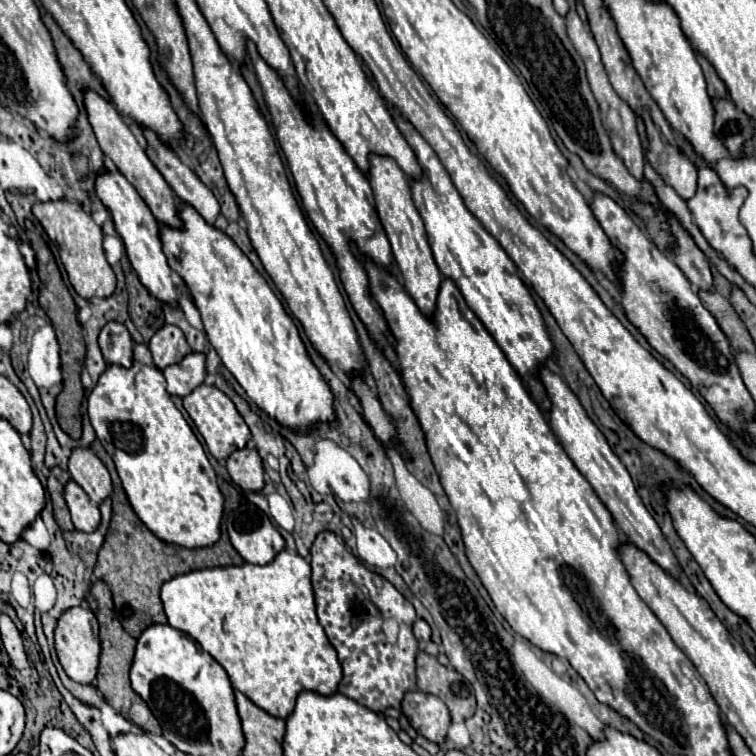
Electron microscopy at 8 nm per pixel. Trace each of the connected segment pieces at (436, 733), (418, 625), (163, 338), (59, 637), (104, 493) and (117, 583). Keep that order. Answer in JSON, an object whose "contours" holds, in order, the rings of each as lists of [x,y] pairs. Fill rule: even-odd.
{"contours":[[[[414,690],[404,694],[400,710],[418,734],[426,736],[436,744],[444,742],[446,730],[450,726],[450,712],[440,698]]],[[[416,620],[413,624],[413,633],[422,644],[426,644],[426,642],[430,642],[431,639],[431,627],[428,625],[428,623],[425,620]]],[[[162,326],[148,342],[148,348],[154,356],[154,366],[160,370],[178,364],[190,352],[190,346],[178,326]]],[[[74,606],[72,610],[64,610],[58,618],[56,630],[54,630],[54,648],[58,654],[58,660],[64,668],[64,672],[80,684],[92,684],[98,670],[98,656],[100,656],[100,640],[98,640],[98,622],[90,608]]],[[[74,448],[68,460],[68,470],[74,482],[84,488],[94,504],[100,504],[104,498],[110,496],[110,474],[90,448]]],[[[114,494],[112,500],[114,500],[112,502],[114,504],[112,528],[108,530],[104,546],[100,548],[98,562],[94,566],[94,576],[108,584],[112,598],[114,598],[114,610],[116,610],[116,616],[120,620],[122,628],[126,628],[126,632],[130,636],[138,638],[140,632],[144,628],[148,628],[150,624],[166,622],[162,602],[160,602],[160,586],[166,580],[170,580],[176,574],[186,574],[186,572],[198,570],[198,568],[228,566],[228,564],[232,564],[232,558],[230,558],[224,542],[216,542],[212,546],[192,548],[192,550],[162,542],[138,520],[138,516],[130,508],[124,494]],[[140,598],[142,598],[142,606],[138,604]]]]}

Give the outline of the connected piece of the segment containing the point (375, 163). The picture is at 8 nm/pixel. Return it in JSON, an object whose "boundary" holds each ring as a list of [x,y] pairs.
{"boundary":[[[370,156],[372,166],[368,174],[368,182],[374,190],[376,200],[376,212],[380,216],[380,222],[386,230],[386,236],[392,246],[392,254],[396,260],[396,266],[402,274],[404,290],[410,294],[410,298],[416,302],[420,312],[426,318],[432,318],[436,312],[436,294],[440,292],[442,274],[432,258],[432,250],[428,244],[428,236],[424,230],[424,222],[412,202],[412,188],[410,180],[404,176],[404,172],[398,168],[398,164],[392,158],[386,156]]]}

